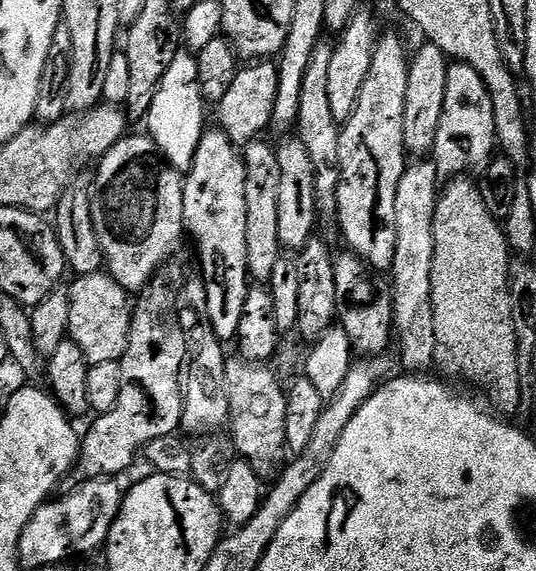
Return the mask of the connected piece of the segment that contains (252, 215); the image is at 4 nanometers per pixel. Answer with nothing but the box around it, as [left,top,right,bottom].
[244,142,284,281]

